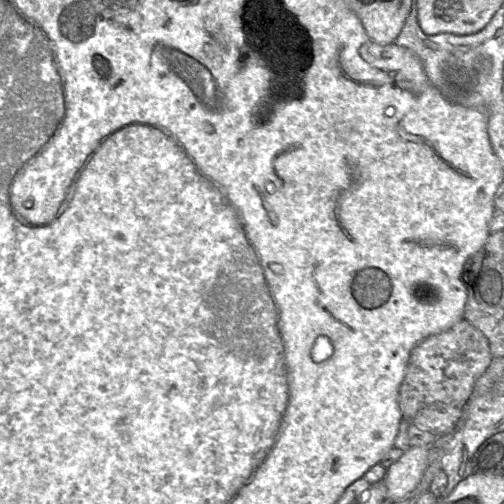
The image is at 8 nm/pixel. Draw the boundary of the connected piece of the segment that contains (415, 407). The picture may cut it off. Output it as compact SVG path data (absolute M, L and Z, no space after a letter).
M466 319L423 339L411 350L399 389L403 419L437 437L450 434L462 416L475 382L492 358L487 338Z

